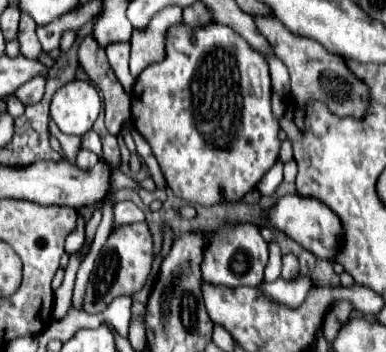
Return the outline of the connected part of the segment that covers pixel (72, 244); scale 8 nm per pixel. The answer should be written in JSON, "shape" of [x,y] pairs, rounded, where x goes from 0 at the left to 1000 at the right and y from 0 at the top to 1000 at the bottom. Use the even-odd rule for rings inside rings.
{"shape":[[[205,619],[199,653],[194,653],[194,659],[184,659],[184,665],[179,665],[179,676],[174,676],[168,716],[174,716],[174,722],[194,722],[194,716],[205,716],[205,705],[215,699],[215,688],[220,688],[220,636],[215,636],[215,625]]]}

